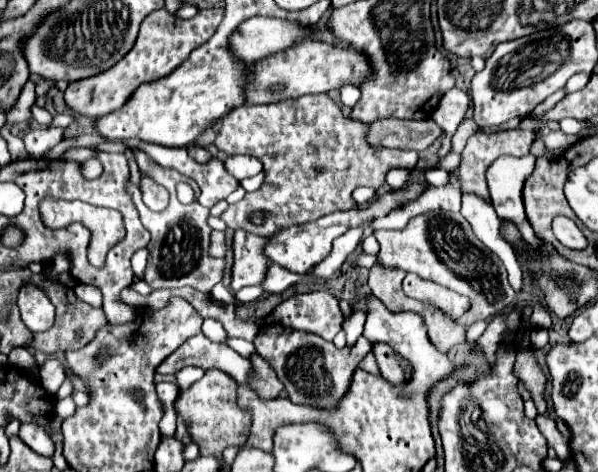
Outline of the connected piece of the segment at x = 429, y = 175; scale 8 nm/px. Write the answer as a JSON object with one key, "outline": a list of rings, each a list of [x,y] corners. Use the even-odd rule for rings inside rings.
{"outline":[[[443,168],[425,169],[425,180],[433,186],[445,186],[448,183],[449,172]]]}

